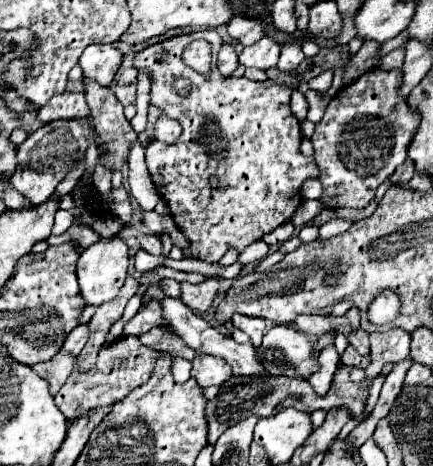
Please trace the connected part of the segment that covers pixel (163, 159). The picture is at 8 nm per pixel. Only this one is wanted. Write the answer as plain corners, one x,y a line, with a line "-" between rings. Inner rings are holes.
202,30
158,42
134,56
134,66
152,76
150,102
156,104
162,110
162,114
178,120
182,126
182,134
174,144
150,142
146,146
146,164
152,182
162,200
166,202
176,226
188,240
188,246
182,250
184,256
198,258
204,262
218,262
230,248
242,252
246,246
260,240
264,234
288,222
300,206
300,202
304,200
300,194
304,180
320,178
316,160
306,158
300,152
302,130
300,122
292,116
290,110
292,88
286,84
276,84
274,80
252,82
248,78
222,76
216,68
216,56
220,46
222,36
216,30
-
196,38
204,38
212,44
210,78
204,78
202,74
198,74
182,62
182,50
-
176,78
188,78
192,82
192,92
188,96
178,96
174,92
172,82
-
210,178
216,178
218,184
212,186

